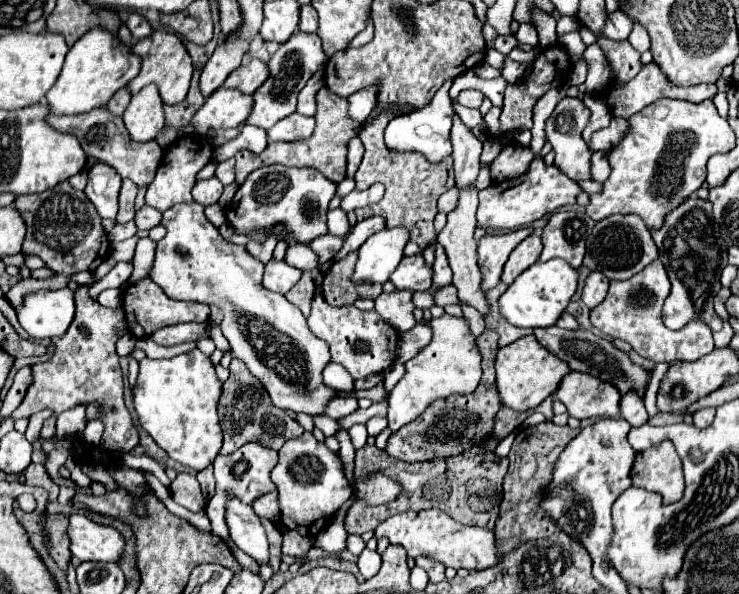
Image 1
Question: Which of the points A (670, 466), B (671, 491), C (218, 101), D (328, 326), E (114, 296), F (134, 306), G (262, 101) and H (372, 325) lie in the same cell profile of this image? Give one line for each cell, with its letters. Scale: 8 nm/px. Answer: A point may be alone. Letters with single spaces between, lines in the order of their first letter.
A B
C
D H
E
F
G

